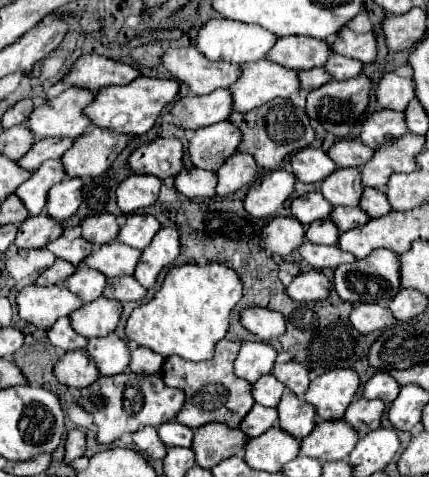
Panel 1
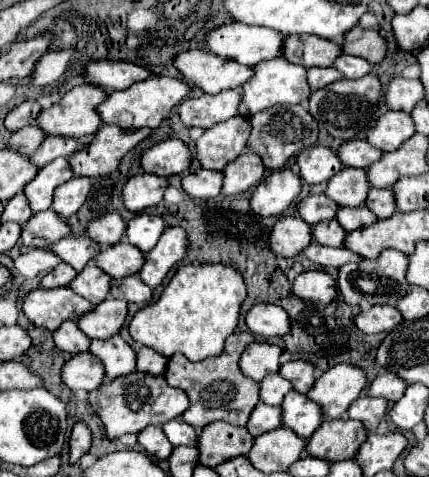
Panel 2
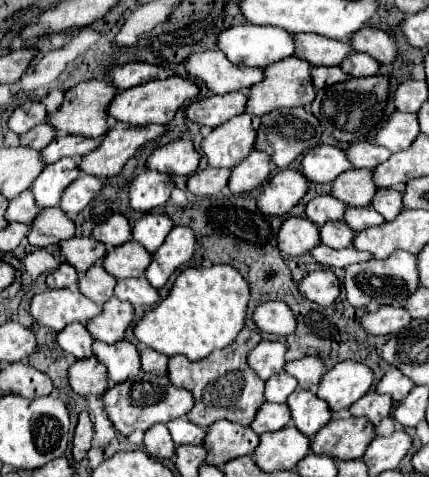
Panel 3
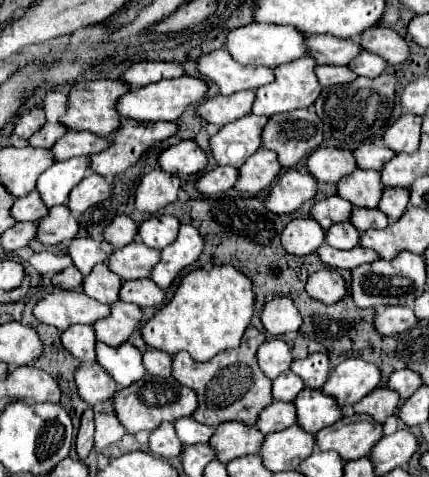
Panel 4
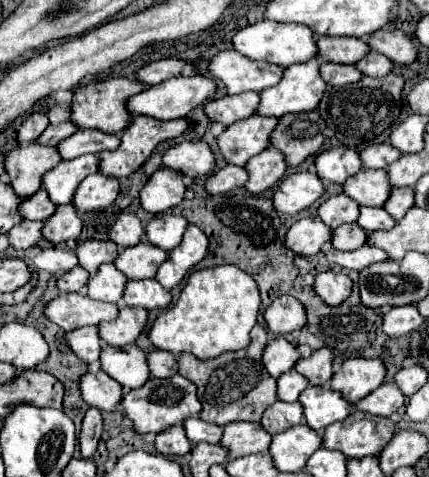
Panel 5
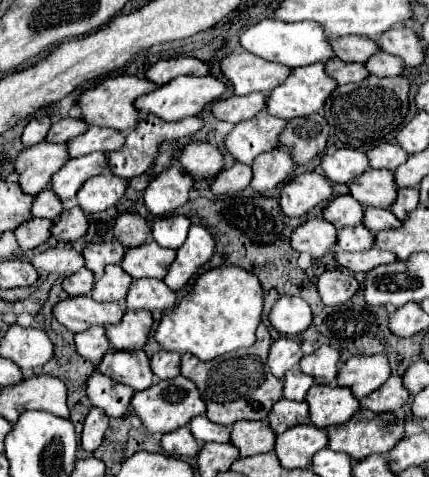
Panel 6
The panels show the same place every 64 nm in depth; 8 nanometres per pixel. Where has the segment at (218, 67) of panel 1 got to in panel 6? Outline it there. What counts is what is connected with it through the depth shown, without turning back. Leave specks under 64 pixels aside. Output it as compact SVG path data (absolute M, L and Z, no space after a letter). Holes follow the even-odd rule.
M234 52L222 60L222 72L234 86L234 92L244 96L250 92L272 92L280 86L292 68L268 62L252 52Z

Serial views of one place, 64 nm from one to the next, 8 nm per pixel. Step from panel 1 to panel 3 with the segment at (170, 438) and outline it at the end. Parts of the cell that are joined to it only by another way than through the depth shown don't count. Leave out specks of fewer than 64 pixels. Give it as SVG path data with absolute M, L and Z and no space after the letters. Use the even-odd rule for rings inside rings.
M176 418L172 422L168 422L168 430L172 434L172 440L180 446L180 444L202 444L206 430L192 424L186 418Z

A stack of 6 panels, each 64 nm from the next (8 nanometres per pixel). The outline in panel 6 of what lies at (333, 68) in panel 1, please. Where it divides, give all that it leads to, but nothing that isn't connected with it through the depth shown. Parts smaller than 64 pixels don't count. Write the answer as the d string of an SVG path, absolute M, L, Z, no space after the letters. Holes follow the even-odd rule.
M376 52L366 62L366 68L374 76L400 76L404 72L404 62L398 56L392 56L388 52Z

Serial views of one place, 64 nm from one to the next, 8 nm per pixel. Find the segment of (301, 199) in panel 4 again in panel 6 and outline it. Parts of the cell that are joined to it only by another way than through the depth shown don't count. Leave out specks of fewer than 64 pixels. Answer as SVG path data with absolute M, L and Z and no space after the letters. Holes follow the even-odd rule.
M304 172L282 188L280 208L286 216L304 216L334 196L334 184L318 172Z

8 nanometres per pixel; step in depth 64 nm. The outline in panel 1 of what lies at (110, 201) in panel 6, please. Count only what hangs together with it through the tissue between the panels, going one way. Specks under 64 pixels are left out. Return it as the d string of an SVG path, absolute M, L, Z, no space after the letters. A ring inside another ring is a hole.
M66 178L60 184L52 186L46 202L48 216L52 216L58 222L70 218L82 202L82 188L84 182L80 178Z

